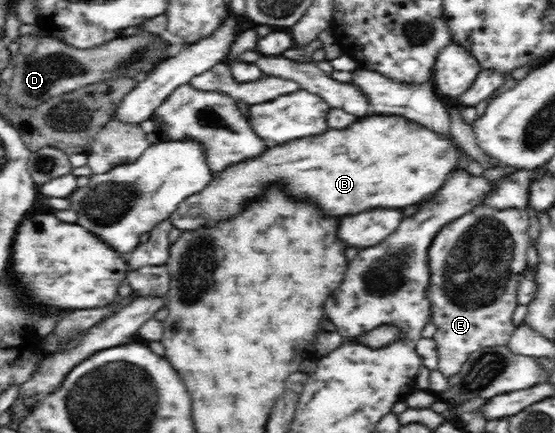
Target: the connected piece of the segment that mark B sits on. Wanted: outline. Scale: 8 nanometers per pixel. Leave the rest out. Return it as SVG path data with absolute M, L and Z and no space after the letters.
M365 116L355 121L349 128L343 130L326 130L321 136L304 136L289 144L268 147L256 157L237 161L227 168L211 173L209 184L198 193L185 197L171 214L171 222L181 232L195 232L199 228L211 228L221 222L229 222L237 218L245 208L261 198L271 186L279 186L287 198L295 202L311 204L319 208L323 216L351 216L369 212L375 208L405 208L409 204L421 202L425 196L437 192L454 169L459 160L455 142L445 142L440 134L433 134L427 128L421 128L405 117L400 116Z

